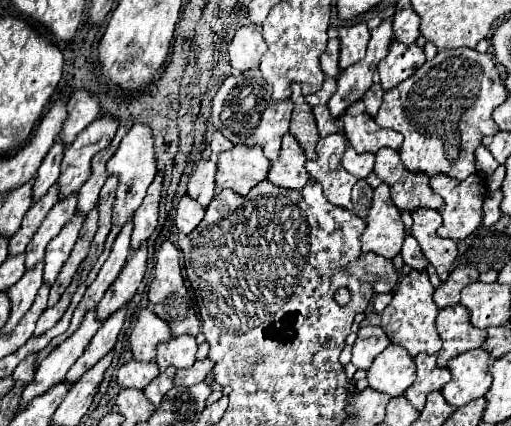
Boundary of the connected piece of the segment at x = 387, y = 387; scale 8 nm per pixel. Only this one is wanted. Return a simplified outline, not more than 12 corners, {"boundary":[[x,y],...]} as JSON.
{"boundary":[[389,345],[367,371],[369,387],[399,397],[415,381],[407,349]]}

